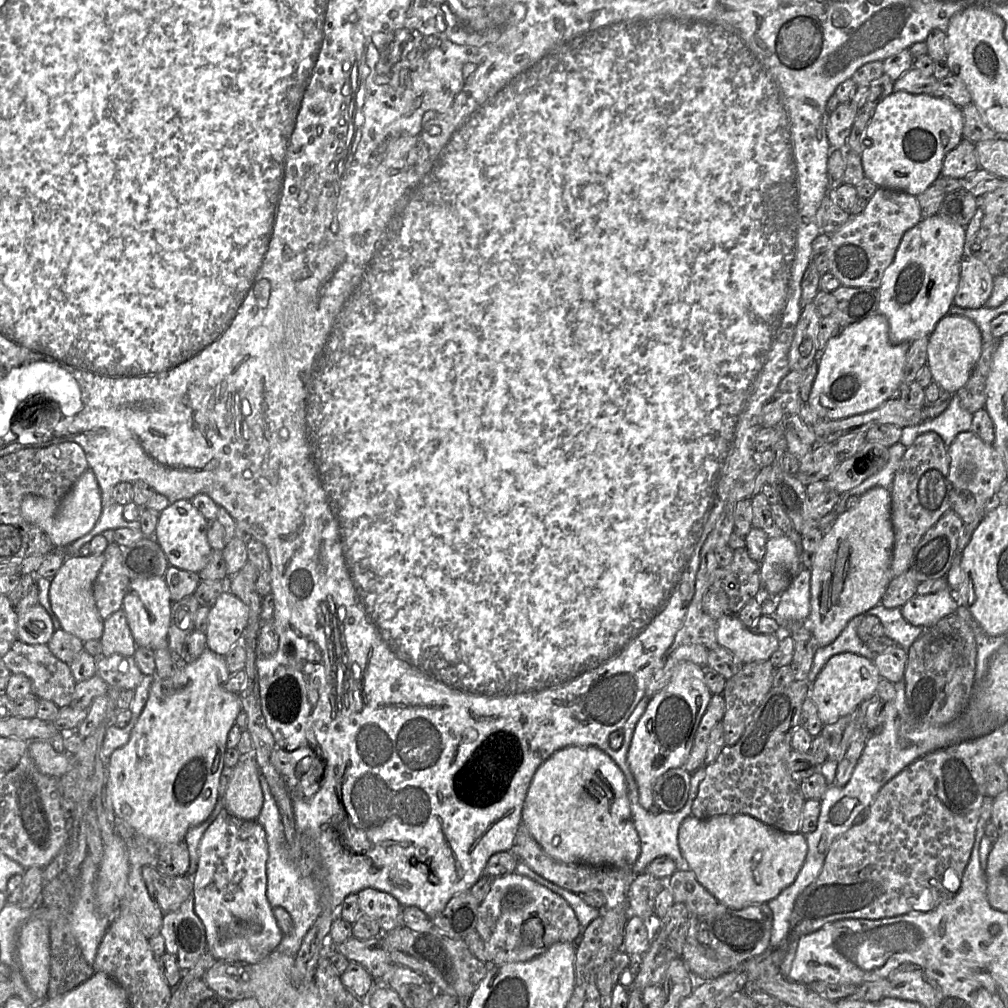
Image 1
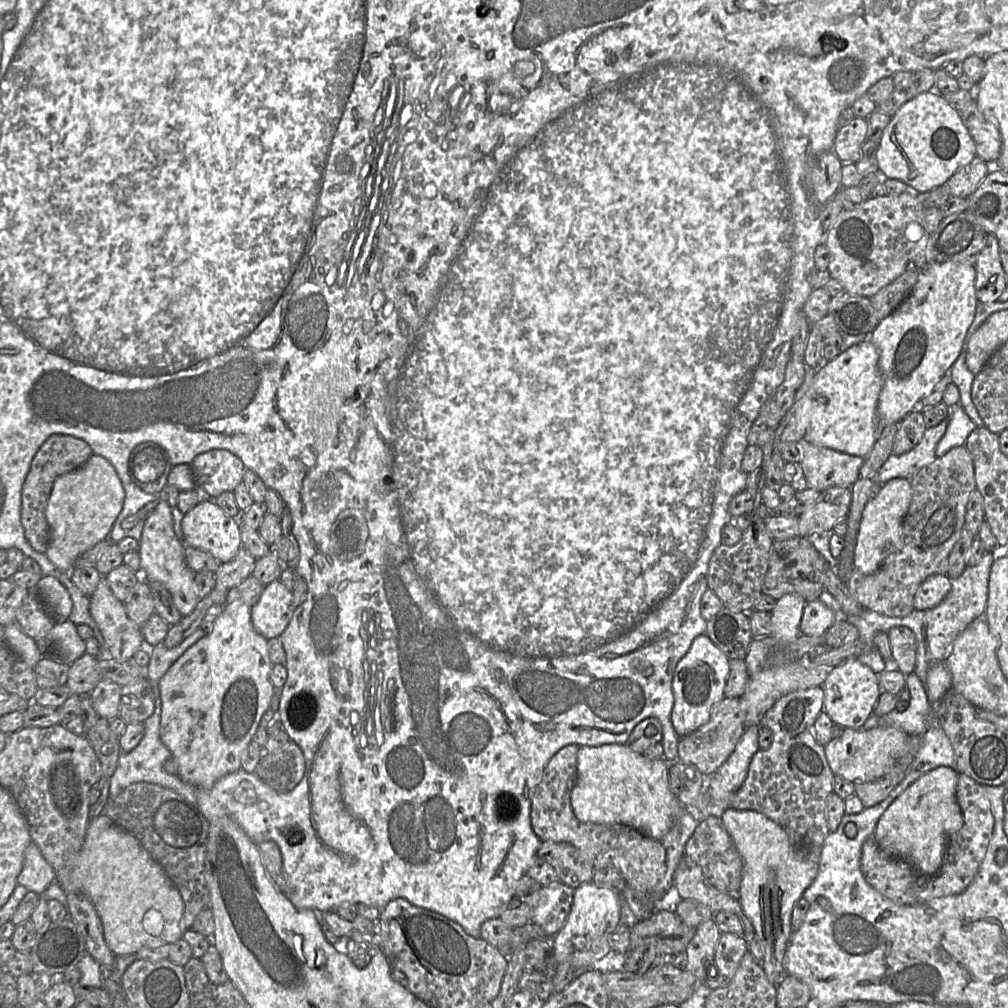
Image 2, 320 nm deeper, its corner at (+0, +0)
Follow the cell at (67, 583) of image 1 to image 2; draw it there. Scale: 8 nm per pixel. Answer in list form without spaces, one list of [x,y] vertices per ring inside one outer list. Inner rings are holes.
[[[106,576],[100,580],[90,598],[90,614],[96,622],[107,647],[108,656],[119,662],[128,662],[141,648],[145,648],[145,640],[141,627],[134,623],[126,614],[124,603],[112,593]]]

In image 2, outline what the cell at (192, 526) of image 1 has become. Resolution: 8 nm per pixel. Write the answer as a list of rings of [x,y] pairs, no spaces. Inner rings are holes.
[[[213,500],[198,503],[181,521],[184,540],[189,546],[209,553],[222,564],[231,561],[242,547],[239,520],[229,517]]]

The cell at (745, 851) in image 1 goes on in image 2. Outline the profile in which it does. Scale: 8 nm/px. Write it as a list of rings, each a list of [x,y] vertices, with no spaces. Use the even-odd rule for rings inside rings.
[[[728,808],[720,819],[743,859],[738,901],[762,947],[767,979],[778,986],[785,976],[783,959],[792,935],[792,911],[817,875],[819,851],[795,842],[787,829],[758,811]]]

